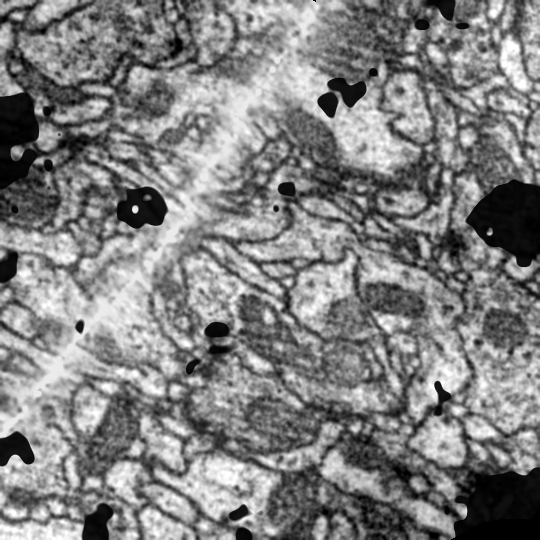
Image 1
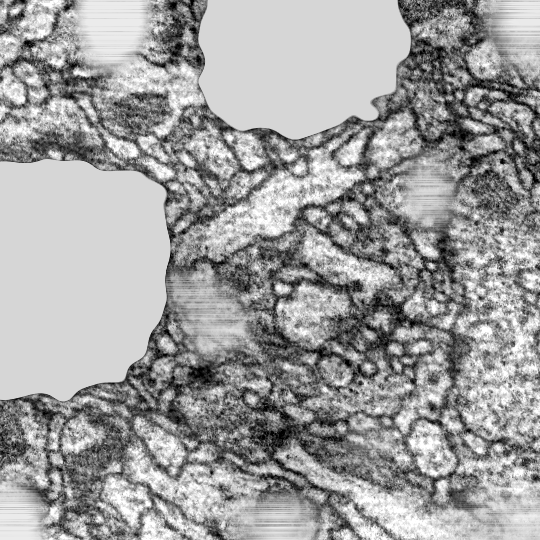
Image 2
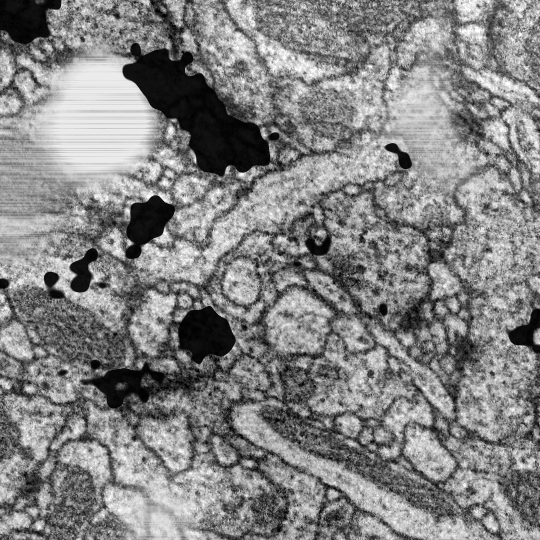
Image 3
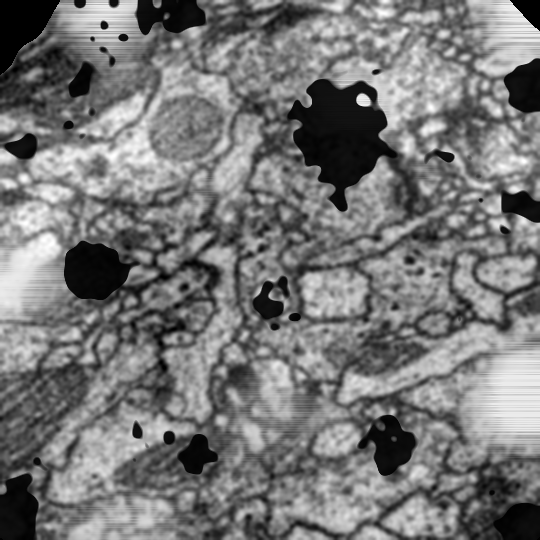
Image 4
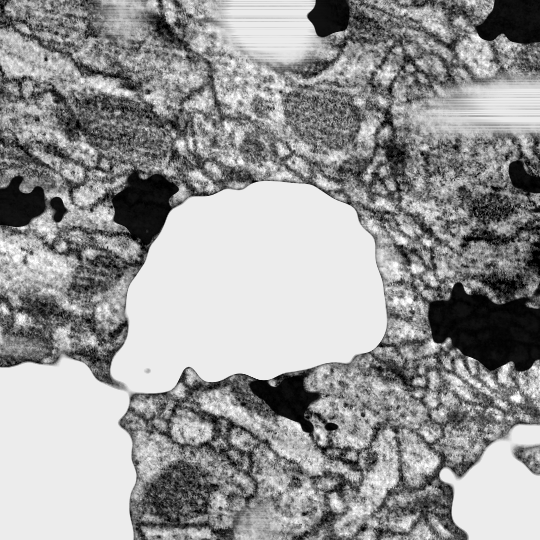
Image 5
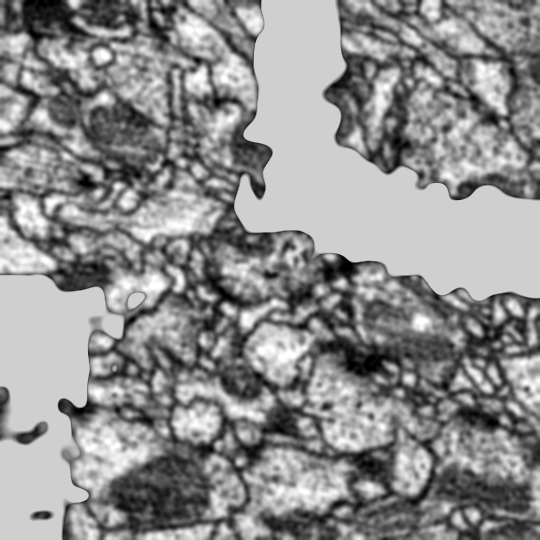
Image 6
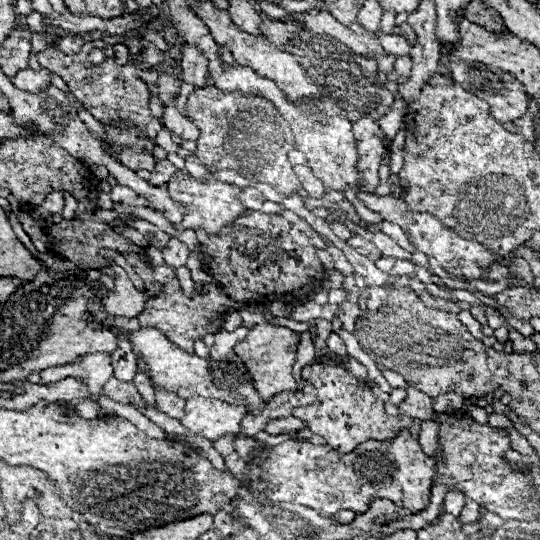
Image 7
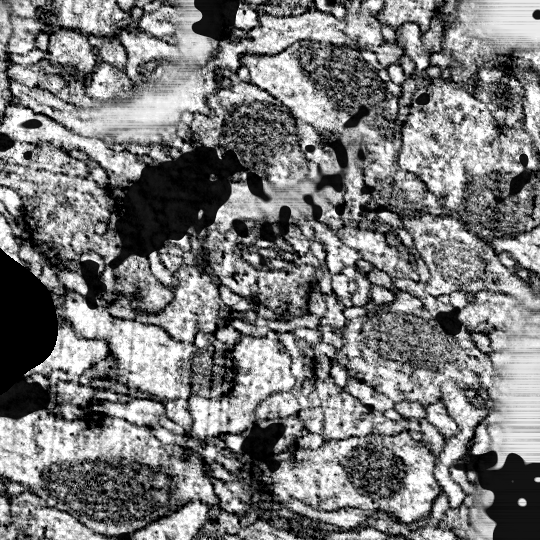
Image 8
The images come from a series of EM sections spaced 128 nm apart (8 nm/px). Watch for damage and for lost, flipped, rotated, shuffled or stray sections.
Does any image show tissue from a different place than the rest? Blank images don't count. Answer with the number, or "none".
none

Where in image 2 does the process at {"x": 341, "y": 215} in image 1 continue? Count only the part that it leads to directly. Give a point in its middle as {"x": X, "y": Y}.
{"x": 319, "y": 217}

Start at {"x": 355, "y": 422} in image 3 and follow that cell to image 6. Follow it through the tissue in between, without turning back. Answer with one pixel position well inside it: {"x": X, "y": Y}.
{"x": 308, "y": 427}

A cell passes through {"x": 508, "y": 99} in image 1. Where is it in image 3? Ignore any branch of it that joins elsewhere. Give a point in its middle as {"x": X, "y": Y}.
{"x": 525, "y": 142}

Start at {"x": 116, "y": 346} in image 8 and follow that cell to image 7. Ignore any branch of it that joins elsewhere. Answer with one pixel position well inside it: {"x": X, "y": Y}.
{"x": 224, "y": 376}

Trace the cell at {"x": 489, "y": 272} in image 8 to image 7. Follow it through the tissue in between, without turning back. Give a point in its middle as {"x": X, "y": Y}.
{"x": 464, "y": 258}

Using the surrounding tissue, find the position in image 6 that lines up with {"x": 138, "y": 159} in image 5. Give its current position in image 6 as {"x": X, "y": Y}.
{"x": 138, "y": 159}

